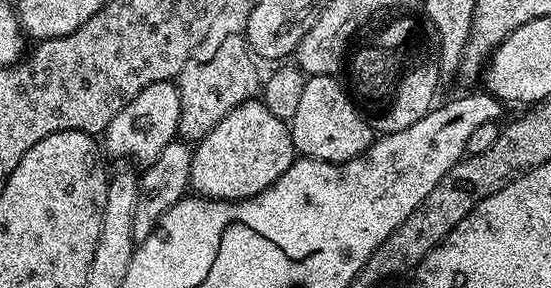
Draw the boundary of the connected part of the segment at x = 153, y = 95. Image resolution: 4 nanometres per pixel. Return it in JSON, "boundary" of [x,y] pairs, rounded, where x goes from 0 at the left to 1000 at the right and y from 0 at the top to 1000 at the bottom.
{"boundary":[[[314,281],[269,292],[211,403],[189,458],[189,521],[207,549],[238,549],[252,563],[252,580],[272,576],[307,493],[323,479],[323,420],[327,417],[327,319]]]}

